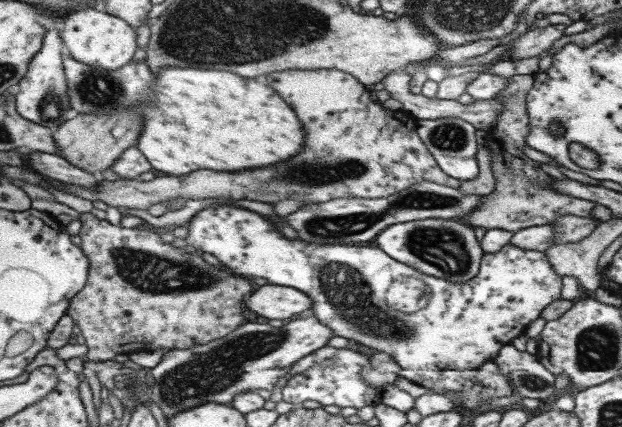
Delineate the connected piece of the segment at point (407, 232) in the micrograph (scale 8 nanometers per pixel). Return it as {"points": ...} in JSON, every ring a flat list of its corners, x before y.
{"points":[[425,218,425,220,393,224,387,230,383,230,379,236,375,236,374,244,397,262,411,266,423,274,449,280,453,284,463,284,475,278,480,271,483,256,474,227,455,218]]}

